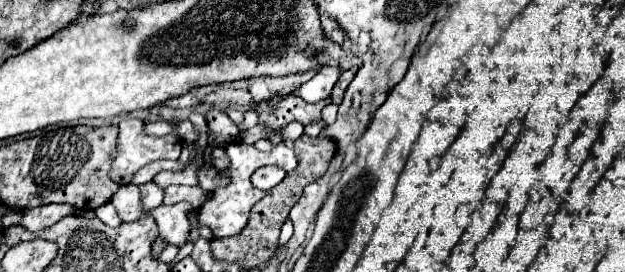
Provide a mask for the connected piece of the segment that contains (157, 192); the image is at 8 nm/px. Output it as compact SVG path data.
M149 181L149 183L141 185L139 189L141 189L141 199L143 199L143 203L145 203L147 209L161 205L161 201L163 201L163 189L155 181Z

